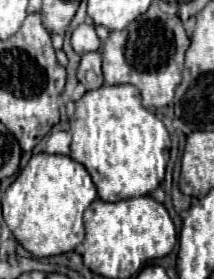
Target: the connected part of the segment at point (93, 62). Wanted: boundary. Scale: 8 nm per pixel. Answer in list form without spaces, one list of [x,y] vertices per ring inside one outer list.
[[[84,53],[78,67],[78,81],[88,89],[98,89],[104,85],[102,69],[100,69],[100,53]]]

